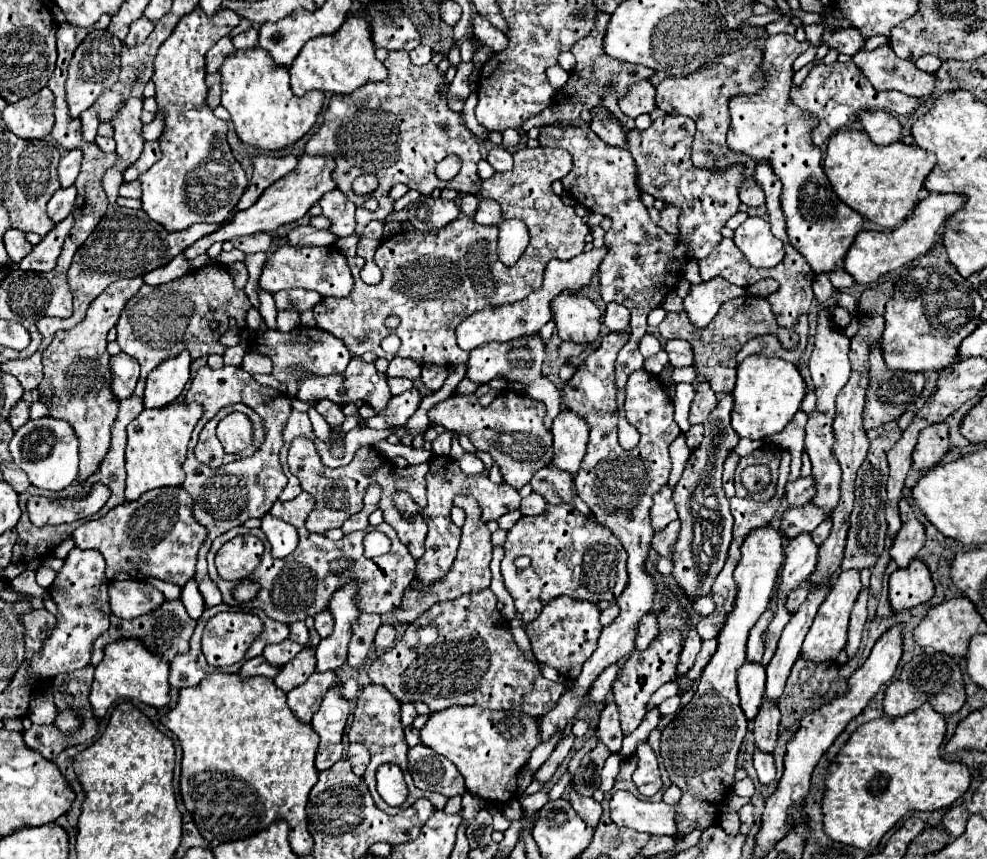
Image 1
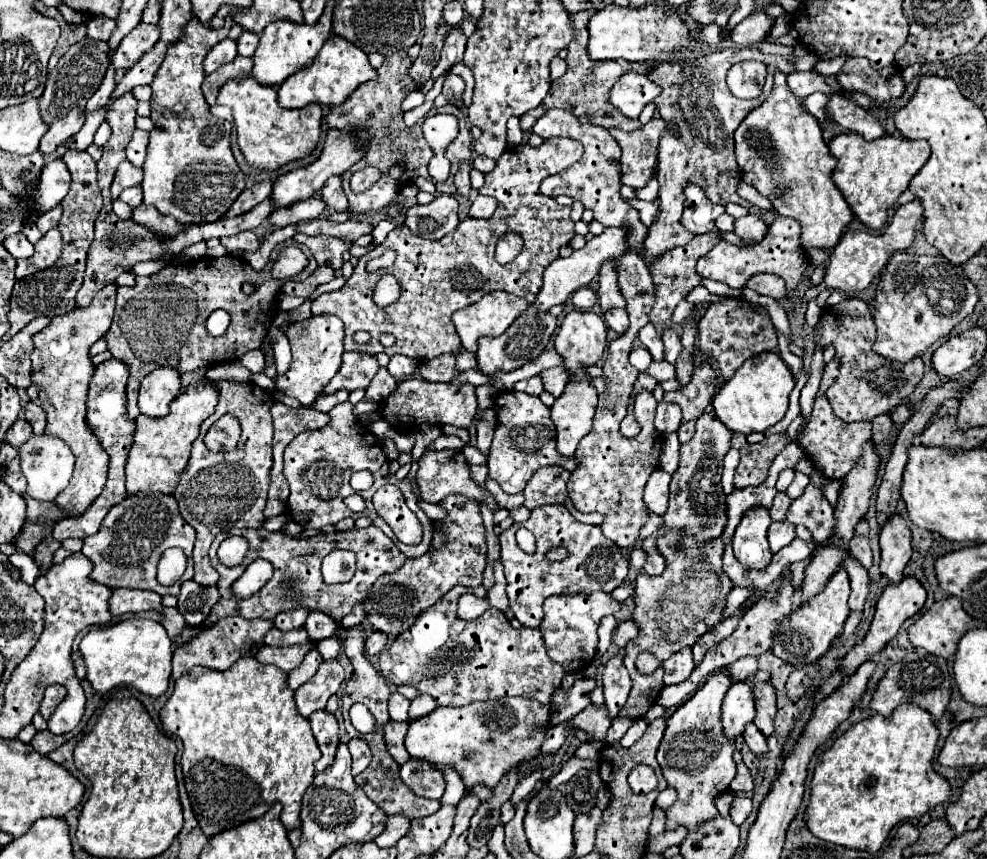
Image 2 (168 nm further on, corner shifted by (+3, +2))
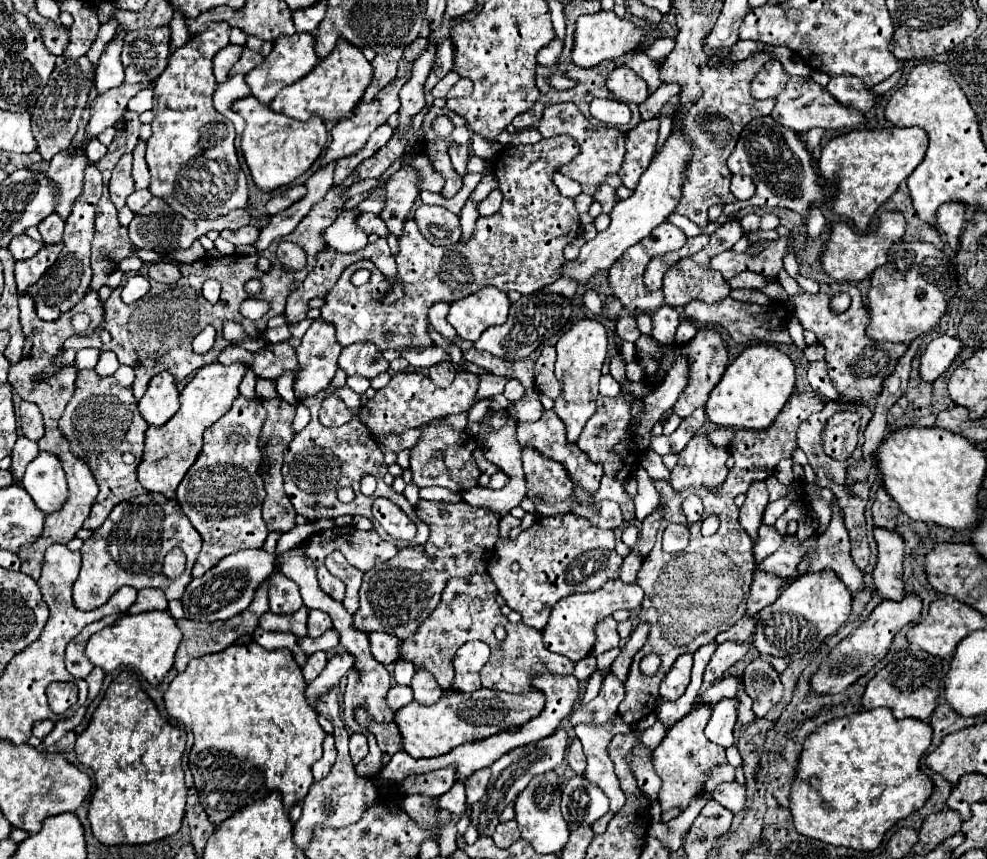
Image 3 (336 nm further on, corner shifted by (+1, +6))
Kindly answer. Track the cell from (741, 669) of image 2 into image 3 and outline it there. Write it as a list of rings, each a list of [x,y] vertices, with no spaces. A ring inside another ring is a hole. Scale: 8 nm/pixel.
[[[725,675],[721,679],[717,679],[703,695],[699,701],[707,701],[707,703],[717,703],[725,697],[735,697],[737,689],[743,685],[741,675]]]

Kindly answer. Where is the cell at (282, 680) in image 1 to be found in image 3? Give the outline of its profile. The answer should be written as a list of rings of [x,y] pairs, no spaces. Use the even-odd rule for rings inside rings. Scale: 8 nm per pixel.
[[[317,651],[317,653],[309,655],[307,663],[301,667],[303,679],[305,679],[307,683],[309,683],[309,681],[313,681],[313,679],[323,671],[325,663],[327,663],[327,653],[325,653],[325,651]]]

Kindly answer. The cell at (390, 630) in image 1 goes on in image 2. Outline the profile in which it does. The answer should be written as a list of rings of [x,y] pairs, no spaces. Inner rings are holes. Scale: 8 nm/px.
[[[373,631],[373,633],[367,637],[365,647],[367,647],[367,653],[369,653],[369,655],[379,655],[379,653],[387,647],[387,643],[389,643],[389,637],[387,637],[387,635],[383,635],[383,633],[379,633],[379,631]]]

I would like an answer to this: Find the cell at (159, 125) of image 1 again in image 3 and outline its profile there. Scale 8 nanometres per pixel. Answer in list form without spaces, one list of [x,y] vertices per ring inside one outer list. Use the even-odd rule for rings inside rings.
[[[139,139],[137,147],[133,149],[133,179],[135,189],[143,189],[149,185],[149,169],[145,163],[145,141]]]

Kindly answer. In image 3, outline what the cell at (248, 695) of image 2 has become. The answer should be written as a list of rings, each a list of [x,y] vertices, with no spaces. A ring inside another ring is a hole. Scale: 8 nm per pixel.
[[[255,641],[243,647],[231,645],[225,651],[193,659],[187,669],[171,681],[163,697],[165,709],[171,719],[189,727],[195,735],[189,753],[189,769],[201,807],[213,825],[223,823],[245,805],[269,795],[273,789],[281,791],[285,809],[291,809],[309,793],[309,787],[313,785],[311,765],[323,753],[325,731],[317,721],[317,711],[313,711],[305,701],[305,685],[301,667],[289,649],[267,651]]]

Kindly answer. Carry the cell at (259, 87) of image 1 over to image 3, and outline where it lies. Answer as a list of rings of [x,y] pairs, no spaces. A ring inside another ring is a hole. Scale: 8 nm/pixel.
[[[253,95],[237,99],[231,105],[231,109],[245,119],[241,151],[255,185],[263,191],[273,191],[281,185],[289,185],[291,181],[295,181],[301,173],[305,173],[313,165],[313,161],[321,155],[325,147],[327,131],[321,117],[311,117],[305,123],[295,121],[281,113],[273,113],[269,105],[263,105]]]

